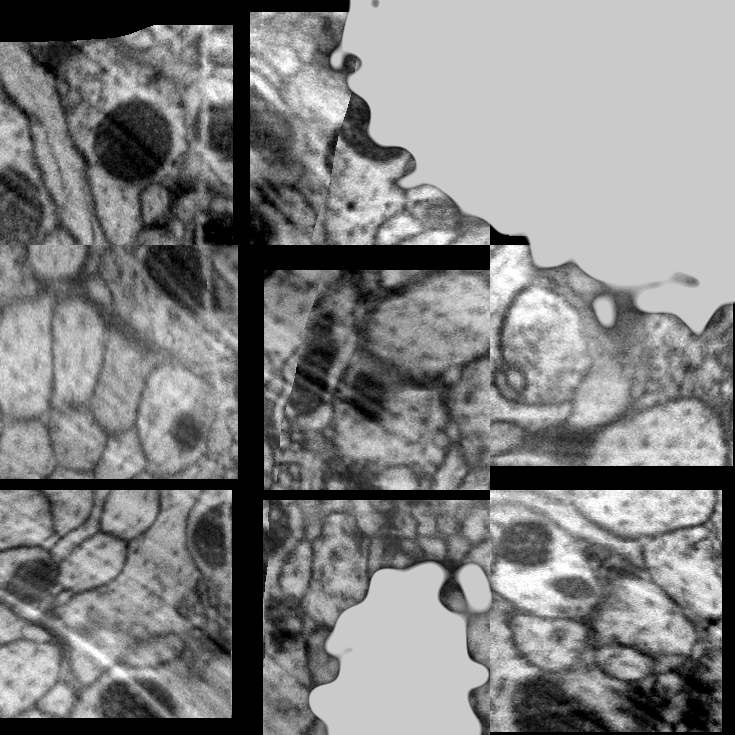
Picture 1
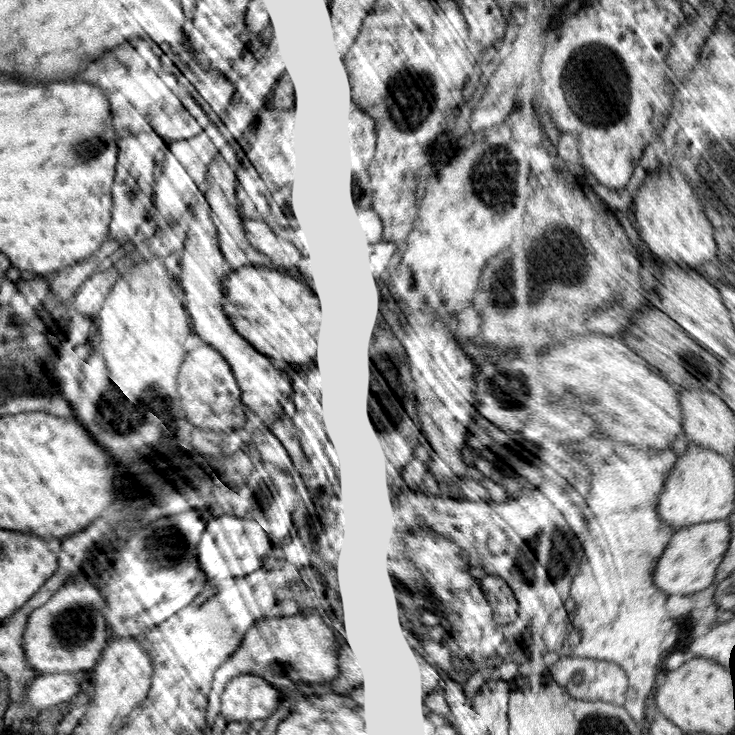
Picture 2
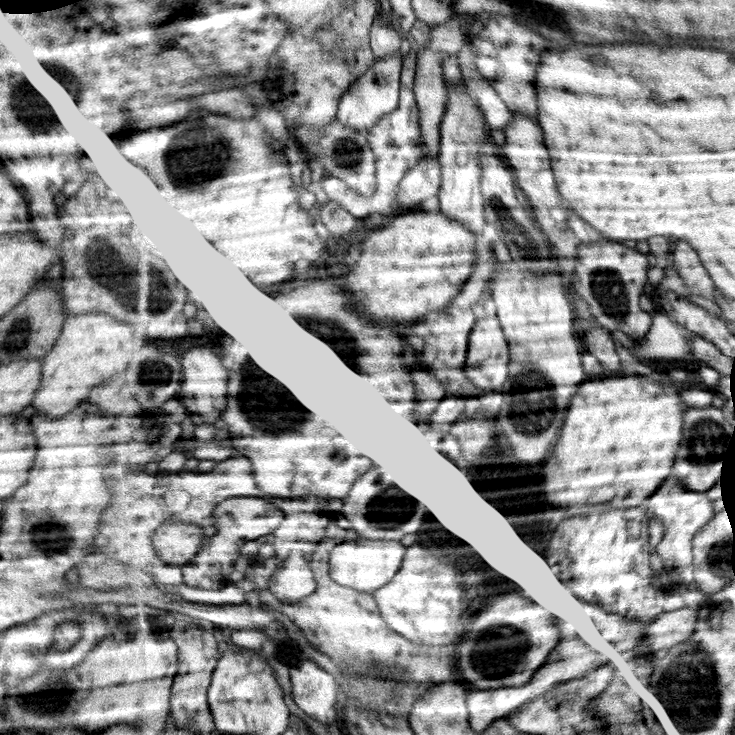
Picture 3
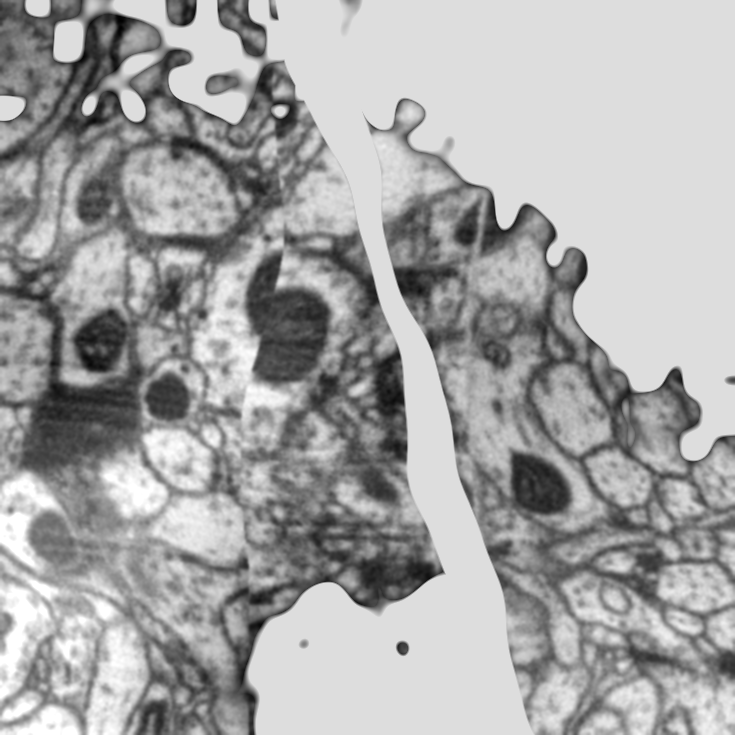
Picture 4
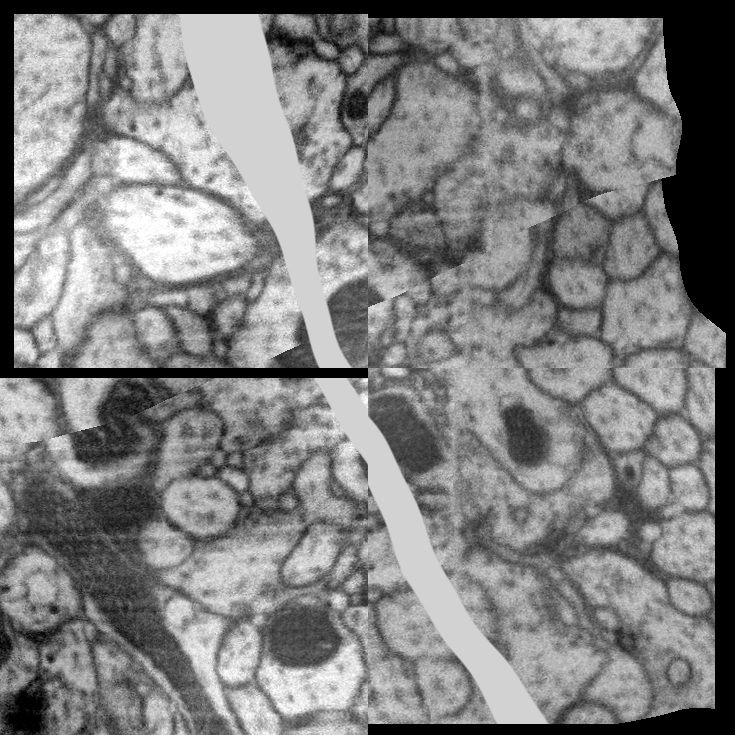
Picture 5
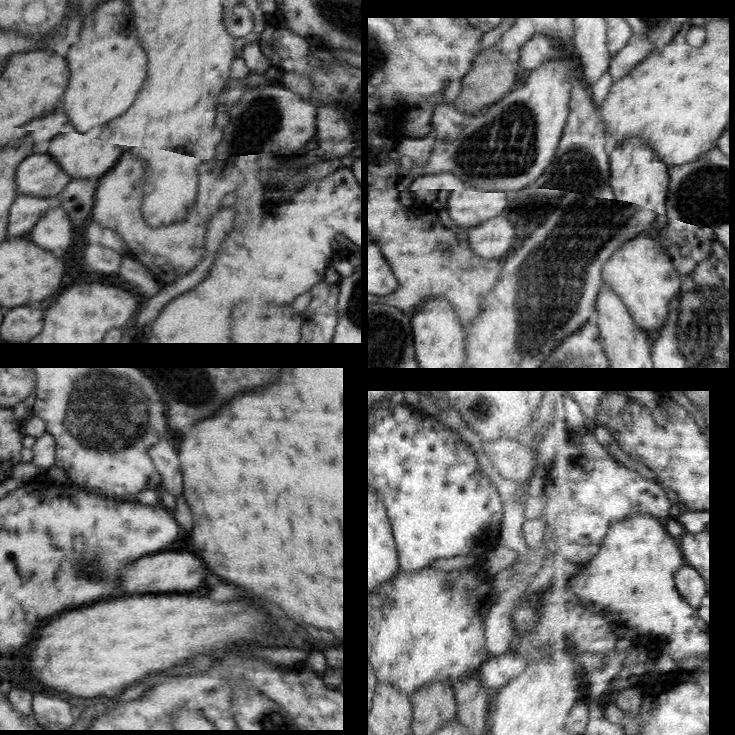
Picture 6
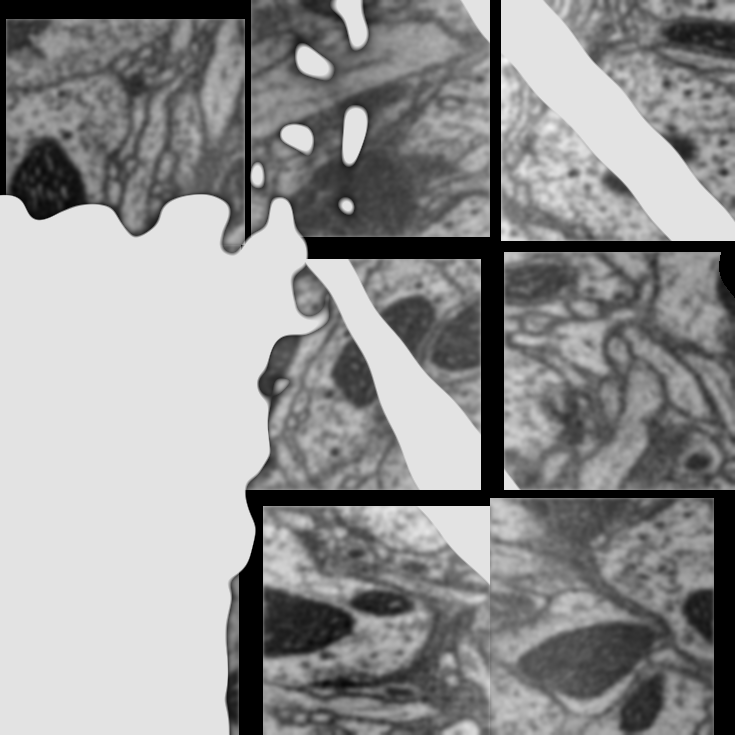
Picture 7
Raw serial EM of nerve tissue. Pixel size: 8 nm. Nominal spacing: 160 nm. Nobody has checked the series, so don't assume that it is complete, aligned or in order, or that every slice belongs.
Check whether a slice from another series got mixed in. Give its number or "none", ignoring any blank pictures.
7

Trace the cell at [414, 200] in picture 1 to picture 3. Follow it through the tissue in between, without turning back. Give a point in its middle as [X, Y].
[362, 105]

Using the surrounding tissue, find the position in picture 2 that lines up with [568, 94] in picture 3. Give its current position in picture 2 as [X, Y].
[89, 118]

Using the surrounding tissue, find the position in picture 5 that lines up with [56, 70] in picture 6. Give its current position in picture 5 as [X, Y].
[622, 365]

